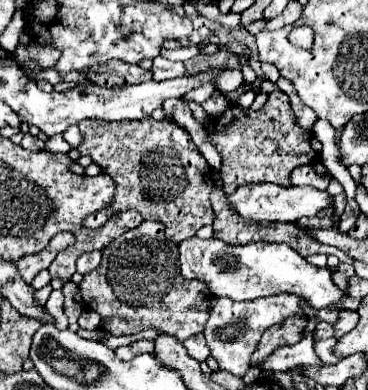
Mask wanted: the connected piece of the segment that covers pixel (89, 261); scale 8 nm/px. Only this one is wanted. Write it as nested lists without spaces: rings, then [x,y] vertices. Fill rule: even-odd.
[[[98,250],[96,252],[86,252],[76,260],[76,268],[78,268],[80,274],[86,274],[86,272],[94,270],[96,266],[100,266],[100,262],[102,262],[102,254]]]

